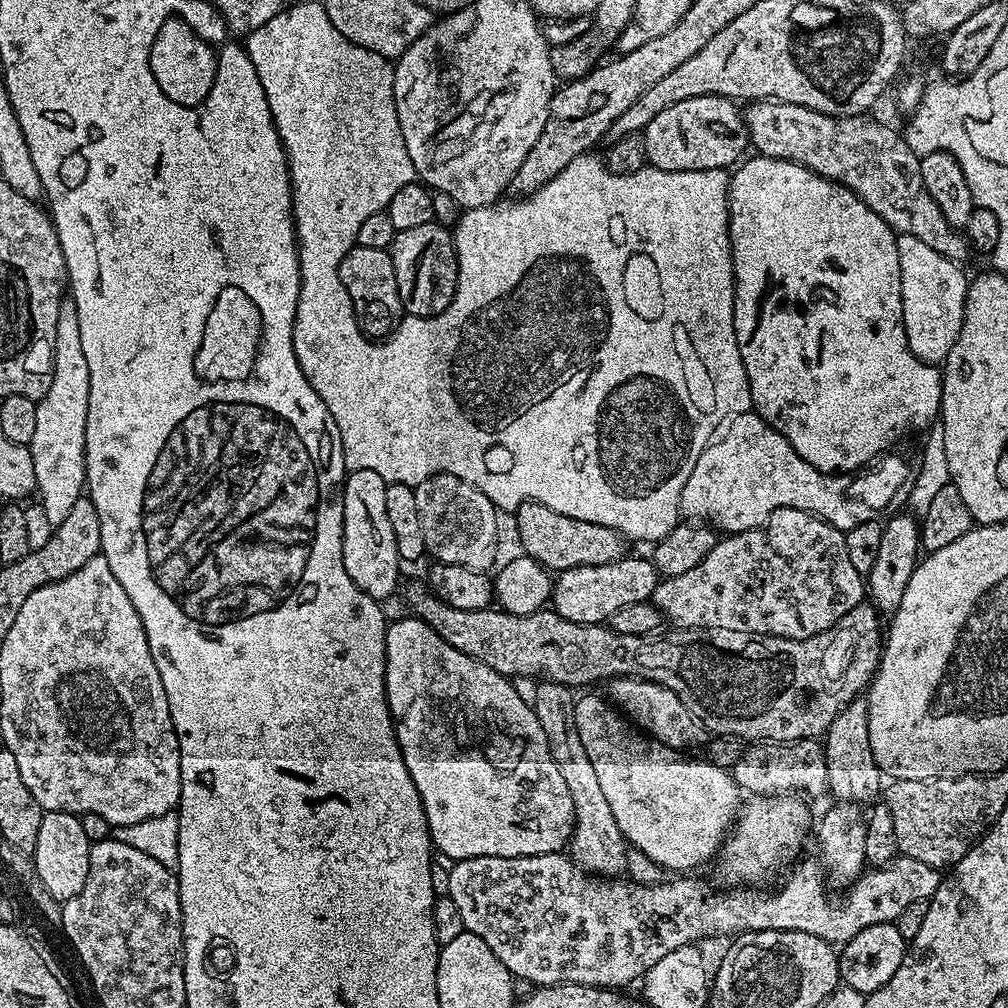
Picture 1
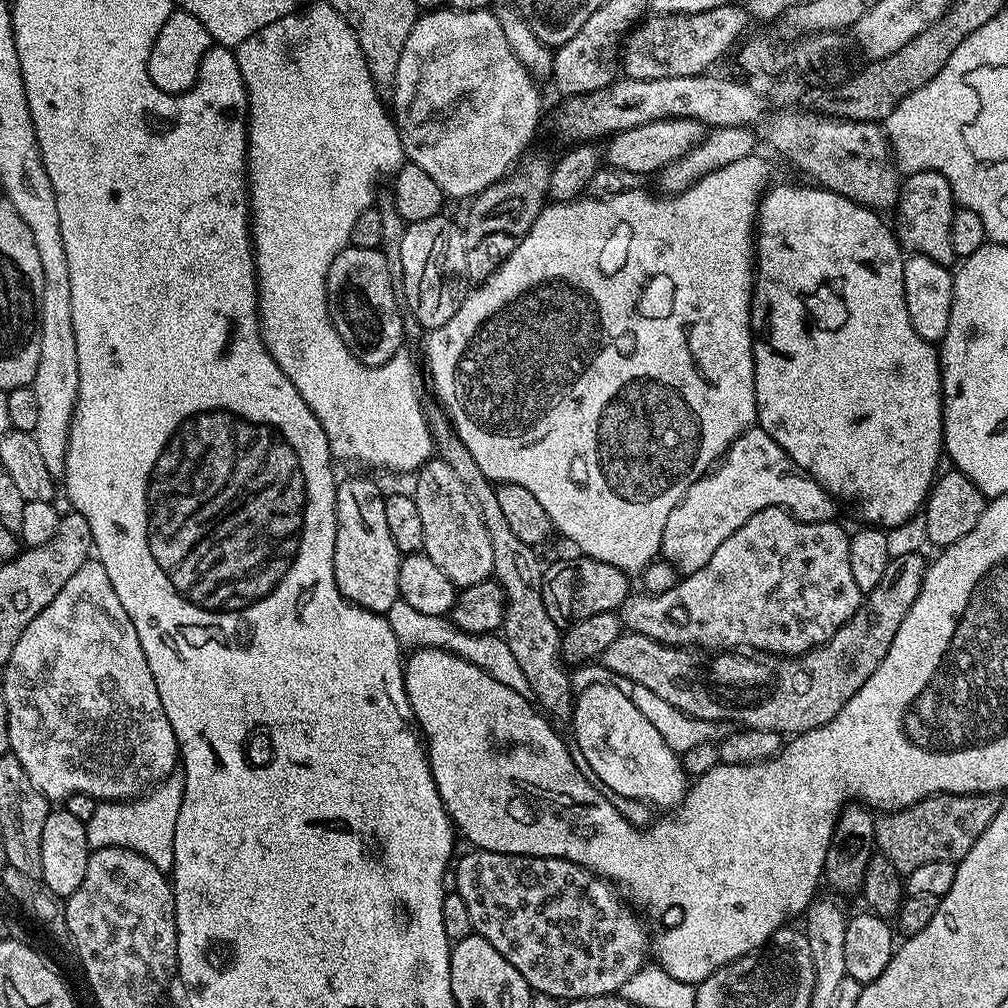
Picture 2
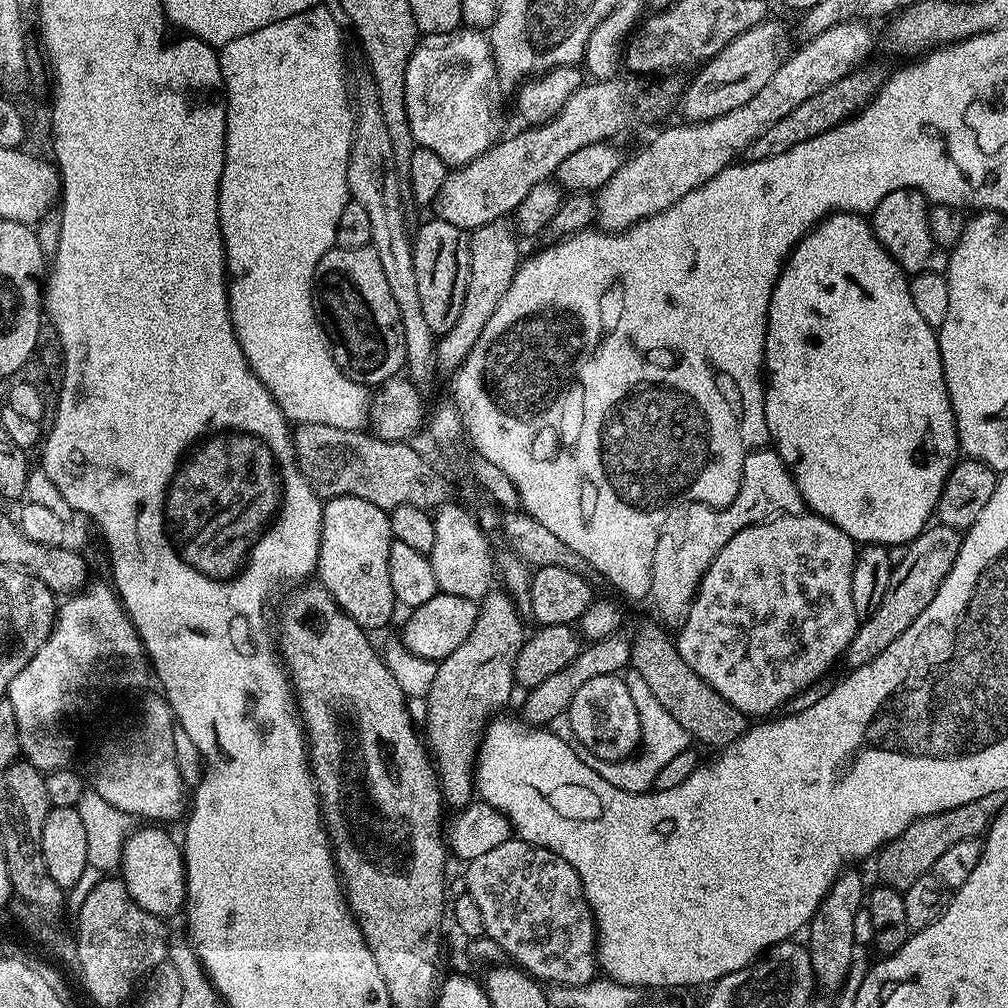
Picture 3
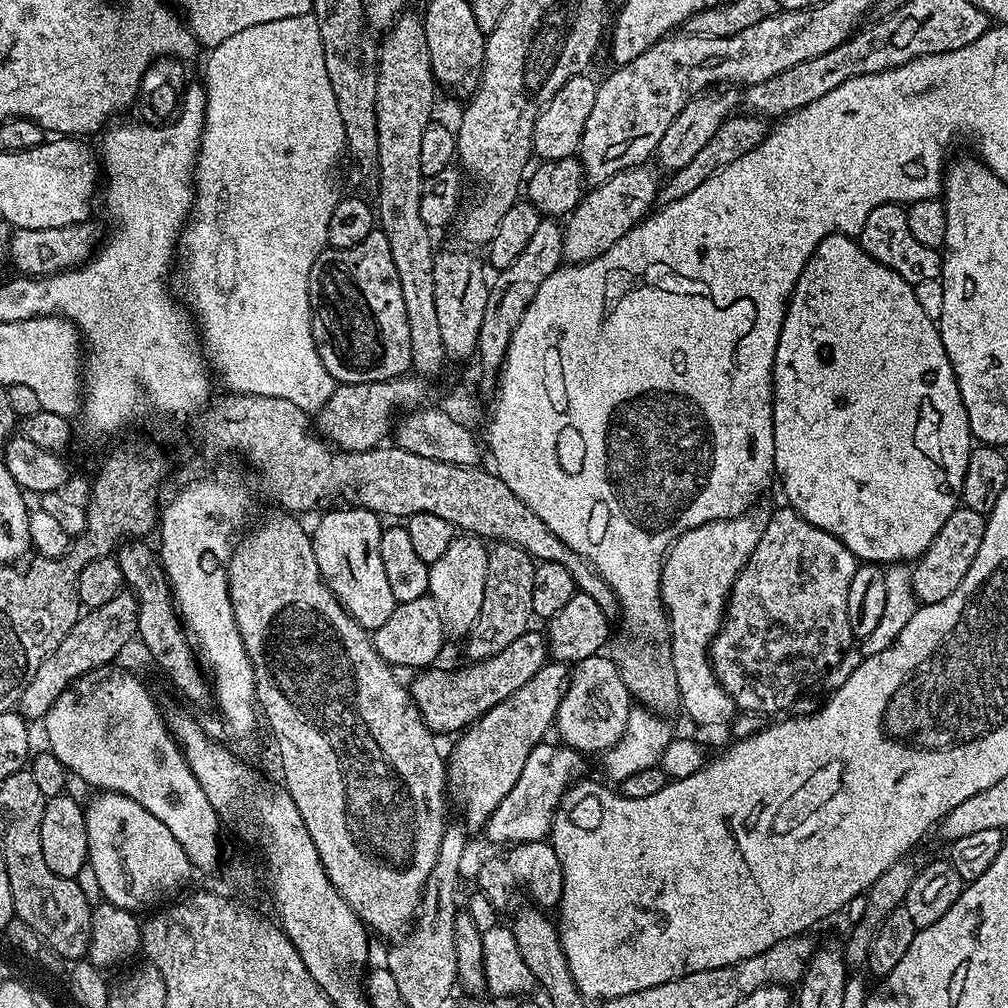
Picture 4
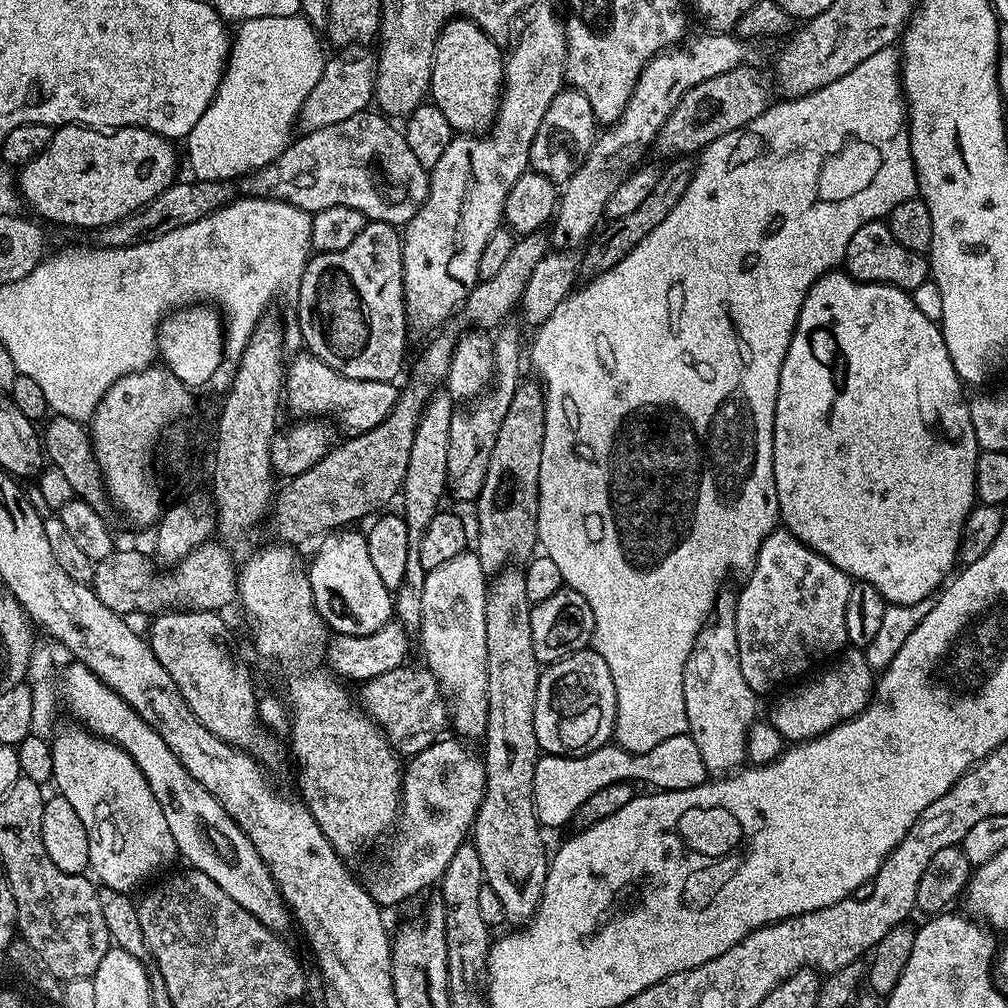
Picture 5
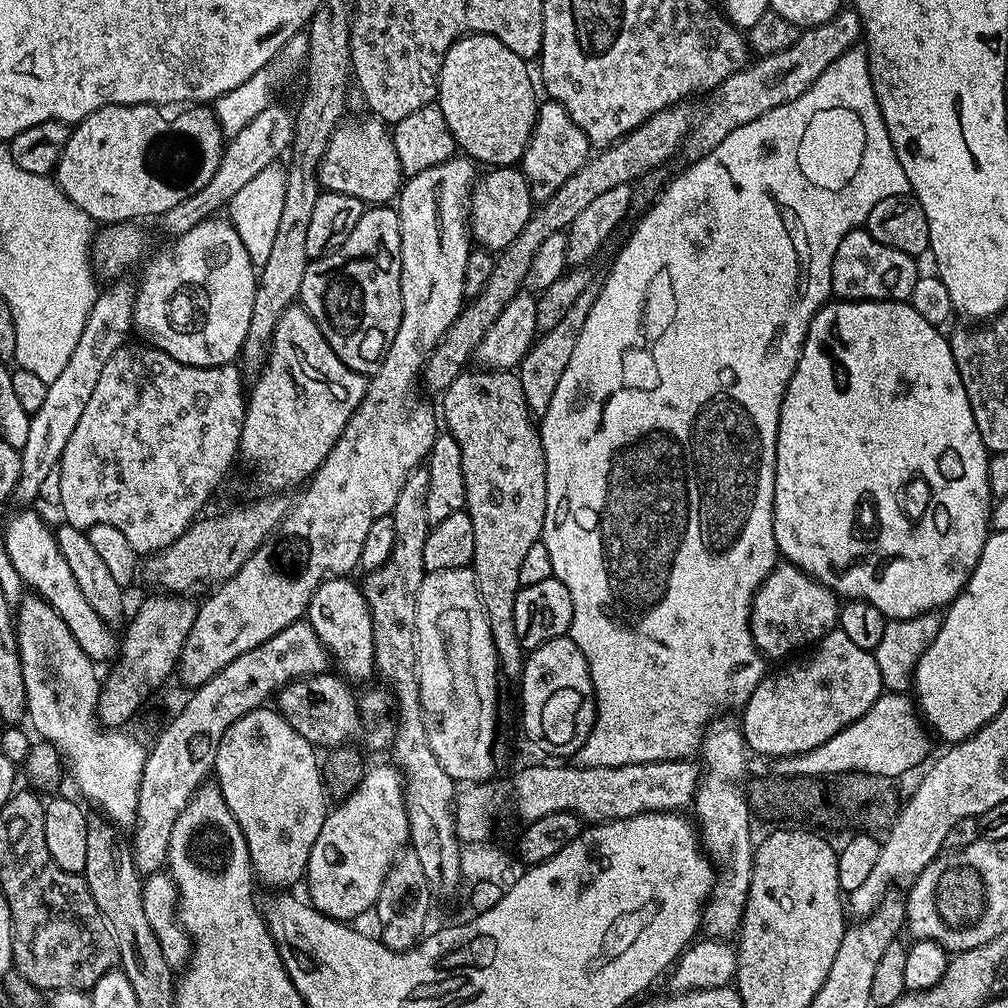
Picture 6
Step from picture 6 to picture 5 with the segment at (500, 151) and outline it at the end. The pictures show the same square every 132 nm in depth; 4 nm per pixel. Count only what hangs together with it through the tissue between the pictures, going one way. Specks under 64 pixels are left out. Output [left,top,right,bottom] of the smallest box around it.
[431,18,505,134]

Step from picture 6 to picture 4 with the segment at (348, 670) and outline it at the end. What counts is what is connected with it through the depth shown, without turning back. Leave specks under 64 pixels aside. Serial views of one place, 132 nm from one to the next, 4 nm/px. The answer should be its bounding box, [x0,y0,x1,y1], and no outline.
[311,507,397,630]

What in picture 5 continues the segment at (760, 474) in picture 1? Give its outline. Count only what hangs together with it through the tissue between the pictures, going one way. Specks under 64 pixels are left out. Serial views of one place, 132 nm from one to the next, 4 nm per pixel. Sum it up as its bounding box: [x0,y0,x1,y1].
[682,591,757,774]

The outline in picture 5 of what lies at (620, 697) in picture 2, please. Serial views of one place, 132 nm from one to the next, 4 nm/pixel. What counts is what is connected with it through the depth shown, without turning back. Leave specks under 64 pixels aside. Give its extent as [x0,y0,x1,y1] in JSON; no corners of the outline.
[534,647,616,756]

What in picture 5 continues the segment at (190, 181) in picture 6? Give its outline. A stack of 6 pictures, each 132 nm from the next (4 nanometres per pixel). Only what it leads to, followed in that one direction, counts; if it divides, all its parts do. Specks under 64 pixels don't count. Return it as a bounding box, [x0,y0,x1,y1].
[18,124,177,230]

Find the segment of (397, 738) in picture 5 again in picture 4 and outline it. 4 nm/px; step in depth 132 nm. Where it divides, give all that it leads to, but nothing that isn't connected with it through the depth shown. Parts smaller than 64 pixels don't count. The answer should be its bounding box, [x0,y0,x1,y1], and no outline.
[410,630,549,734]

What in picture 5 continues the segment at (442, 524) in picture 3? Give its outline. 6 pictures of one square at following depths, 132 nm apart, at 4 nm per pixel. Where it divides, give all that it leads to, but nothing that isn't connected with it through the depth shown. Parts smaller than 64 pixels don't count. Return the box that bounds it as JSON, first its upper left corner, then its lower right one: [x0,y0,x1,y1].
[418,550,489,738]

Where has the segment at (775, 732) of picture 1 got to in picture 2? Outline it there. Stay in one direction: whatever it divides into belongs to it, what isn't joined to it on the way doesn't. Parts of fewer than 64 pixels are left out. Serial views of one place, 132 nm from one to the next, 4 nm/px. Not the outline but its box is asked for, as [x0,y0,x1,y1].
[599,552,926,734]

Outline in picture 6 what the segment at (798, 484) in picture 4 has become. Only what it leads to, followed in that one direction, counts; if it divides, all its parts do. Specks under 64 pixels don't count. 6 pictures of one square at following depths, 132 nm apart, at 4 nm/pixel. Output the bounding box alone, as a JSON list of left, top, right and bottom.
[772,299,994,620]

